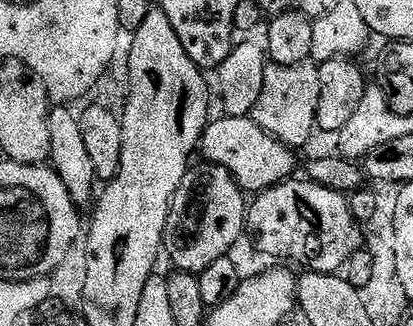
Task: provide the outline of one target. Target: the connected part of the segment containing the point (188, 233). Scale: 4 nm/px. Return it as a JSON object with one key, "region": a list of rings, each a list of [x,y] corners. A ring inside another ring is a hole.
{"region":[[[205,162],[195,163],[186,171],[170,203],[162,248],[170,255],[179,272],[197,274],[212,262],[223,259],[243,231],[248,207],[247,197],[228,174],[226,168]]]}

